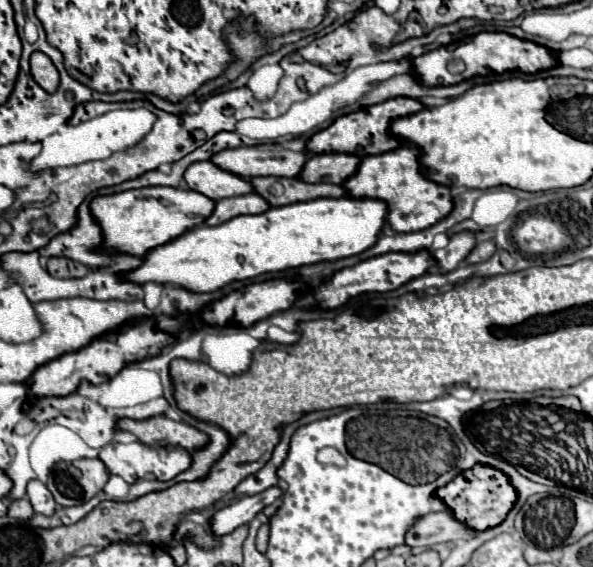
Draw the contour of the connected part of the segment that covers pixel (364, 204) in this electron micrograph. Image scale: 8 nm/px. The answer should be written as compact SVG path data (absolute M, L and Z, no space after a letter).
M344 196L277 206L263 214L231 218L231 222L219 226L197 226L173 242L151 250L143 266L133 270L129 278L137 284L159 282L187 290L215 292L233 280L349 258L375 246L387 222L387 212L383 200Z

